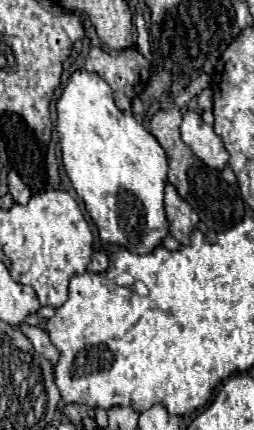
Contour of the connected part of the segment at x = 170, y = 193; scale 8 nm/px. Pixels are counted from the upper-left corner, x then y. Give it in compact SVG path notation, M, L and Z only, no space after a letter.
M172 184L166 186L166 214L170 222L170 234L182 244L190 244L190 232L198 224L198 214L182 200Z

